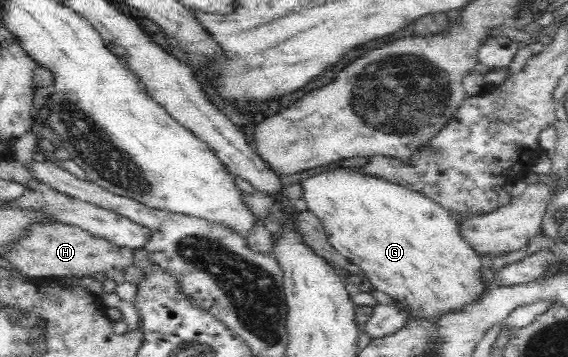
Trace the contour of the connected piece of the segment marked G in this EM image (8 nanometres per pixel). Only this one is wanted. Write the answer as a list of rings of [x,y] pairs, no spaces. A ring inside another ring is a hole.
[[[338,166],[338,168],[330,168],[318,174],[312,174],[308,178],[298,182],[301,188],[301,198],[306,202],[307,210],[318,217],[322,223],[326,234],[328,235],[329,243],[349,261],[360,266],[361,270],[367,276],[369,282],[375,287],[375,290],[380,290],[391,296],[394,300],[399,300],[402,305],[408,305],[412,309],[413,317],[434,318],[441,315],[443,312],[459,309],[461,306],[468,304],[474,300],[479,294],[482,294],[486,288],[481,285],[479,279],[479,268],[485,263],[484,259],[480,259],[476,250],[462,238],[457,225],[456,217],[450,211],[446,210],[439,202],[420,193],[420,191],[412,190],[401,183],[395,183],[383,179],[375,174],[368,173],[354,166]]]

